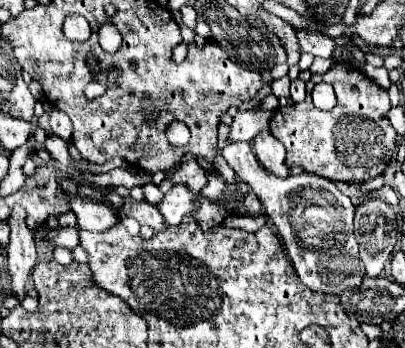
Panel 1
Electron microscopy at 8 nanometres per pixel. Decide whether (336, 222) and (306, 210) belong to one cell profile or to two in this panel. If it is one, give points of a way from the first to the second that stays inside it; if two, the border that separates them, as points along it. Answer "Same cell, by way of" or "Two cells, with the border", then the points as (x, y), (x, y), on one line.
Same cell, by way of (321, 214)

